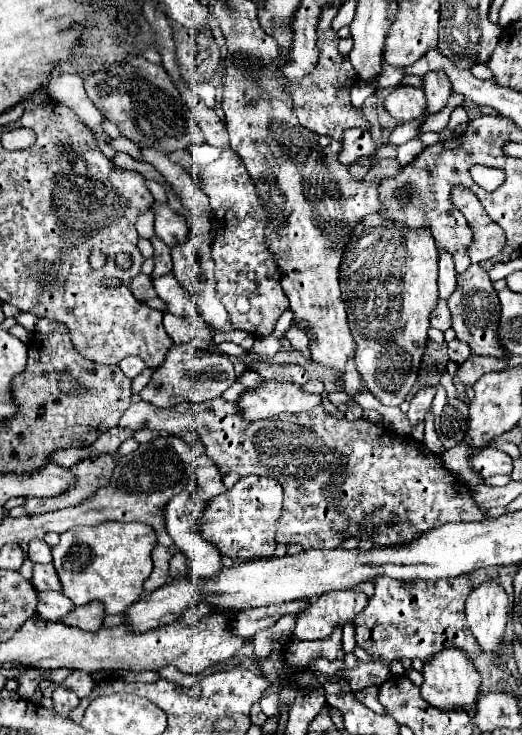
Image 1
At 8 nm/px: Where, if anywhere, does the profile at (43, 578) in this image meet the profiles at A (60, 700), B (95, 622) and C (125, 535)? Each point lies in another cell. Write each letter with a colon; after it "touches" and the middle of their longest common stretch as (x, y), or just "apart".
A: apart
B: apart
C: touches (57, 575)

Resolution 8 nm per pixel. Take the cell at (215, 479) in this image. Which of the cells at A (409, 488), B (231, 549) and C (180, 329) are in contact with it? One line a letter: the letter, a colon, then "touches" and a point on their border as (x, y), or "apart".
A: touches (217, 468)
B: touches (201, 518)
C: apart

